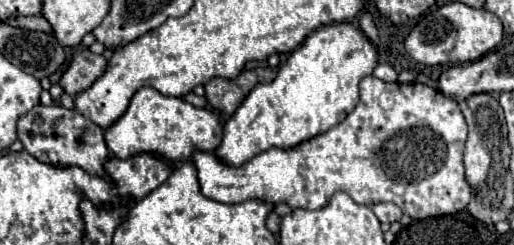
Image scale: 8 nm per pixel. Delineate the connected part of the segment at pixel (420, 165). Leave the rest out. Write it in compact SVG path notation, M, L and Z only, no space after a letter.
M365 76L359 86L363 86L361 100L341 124L293 148L269 148L241 166L225 164L213 152L195 150L189 160L193 166L197 166L201 194L223 204L263 200L267 204L287 204L291 208L317 210L327 204L333 192L341 190L347 192L357 204L365 206L373 206L377 202L393 202L403 210L403 214L415 220L465 210L471 200L471 186L465 182L463 170L467 124L459 110L459 104L425 84L387 84L377 80L375 76Z

